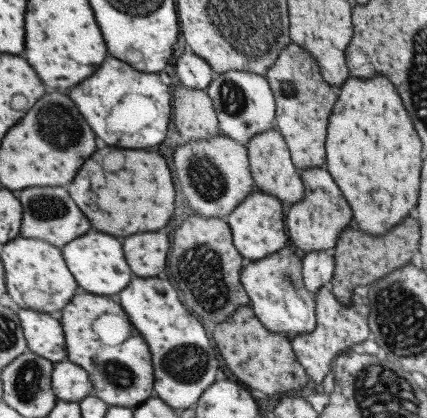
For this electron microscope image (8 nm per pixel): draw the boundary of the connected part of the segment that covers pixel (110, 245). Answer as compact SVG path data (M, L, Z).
M87 233L81 235L73 241L69 241L63 249L63 259L67 269L71 271L71 275L75 277L75 283L93 295L113 295L119 293L127 283L129 283L129 269L127 263L123 259L123 251L121 251L121 243L105 233Z

